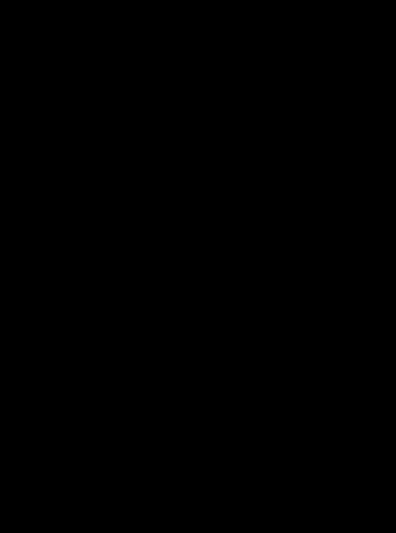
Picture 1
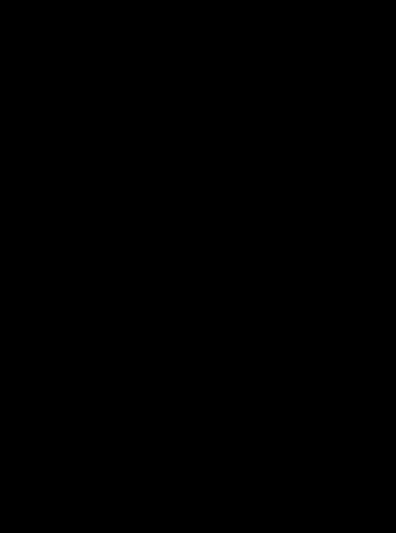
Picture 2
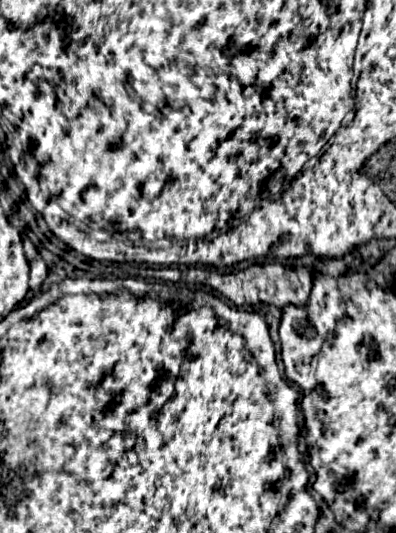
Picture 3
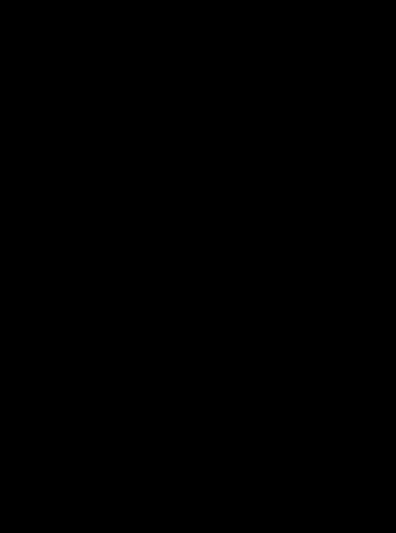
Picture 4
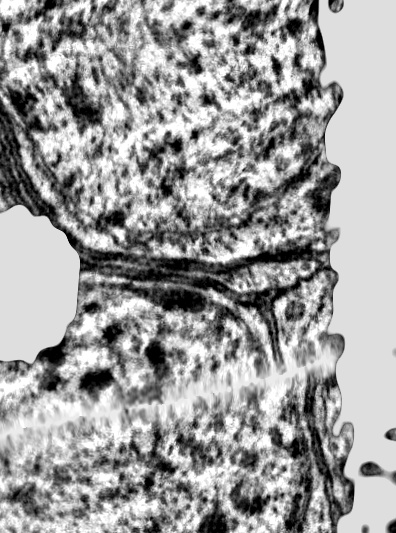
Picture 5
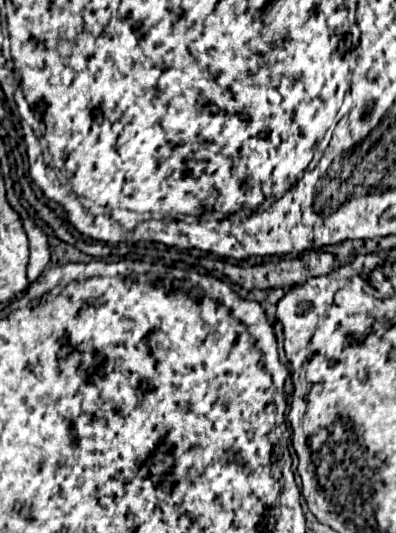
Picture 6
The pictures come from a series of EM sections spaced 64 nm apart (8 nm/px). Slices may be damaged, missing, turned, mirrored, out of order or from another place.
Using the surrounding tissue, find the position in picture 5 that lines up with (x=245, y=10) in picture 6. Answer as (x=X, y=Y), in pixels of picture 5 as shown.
(x=234, y=16)

